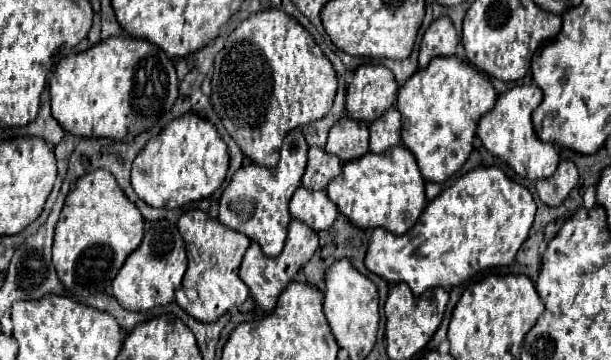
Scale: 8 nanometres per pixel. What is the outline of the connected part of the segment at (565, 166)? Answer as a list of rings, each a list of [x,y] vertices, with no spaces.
[[[562,161],[556,169],[556,175],[552,179],[540,179],[536,181],[536,193],[542,203],[550,207],[558,207],[570,191],[578,185],[578,171],[572,161]]]

